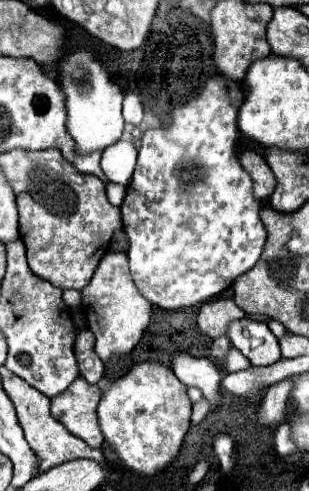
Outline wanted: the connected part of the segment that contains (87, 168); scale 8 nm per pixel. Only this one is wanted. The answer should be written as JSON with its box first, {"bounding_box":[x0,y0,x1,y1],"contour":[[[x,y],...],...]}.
{"bounding_box":[80,152,104,180],"contour":[[[92,152],[88,156],[80,156],[80,170],[86,174],[94,174],[104,180],[104,172],[100,168],[100,152]]]}

